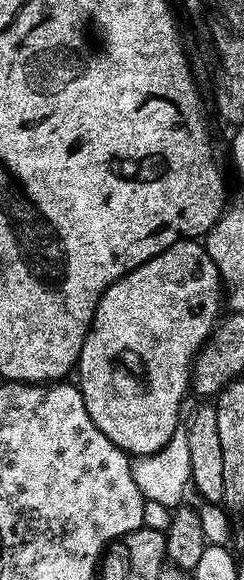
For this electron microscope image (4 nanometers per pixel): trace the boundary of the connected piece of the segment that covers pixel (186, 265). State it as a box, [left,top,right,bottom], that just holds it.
[76,239,222,458]

